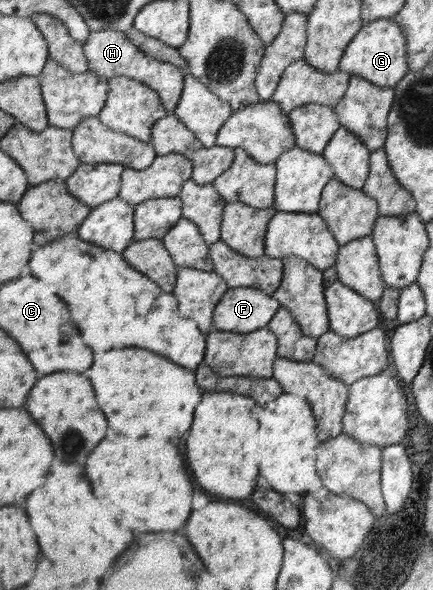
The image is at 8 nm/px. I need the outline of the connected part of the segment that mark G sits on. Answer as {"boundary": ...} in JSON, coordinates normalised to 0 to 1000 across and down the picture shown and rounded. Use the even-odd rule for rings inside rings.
{"boundary":[[[905,27],[859,34],[831,44],[799,75],[781,102],[778,119],[806,129],[845,134],[875,147],[908,149],[938,127],[945,115],[938,110],[938,68],[924,54],[924,44],[905,34]]]}

